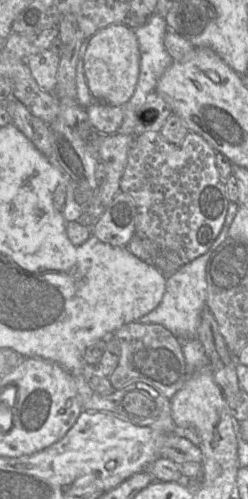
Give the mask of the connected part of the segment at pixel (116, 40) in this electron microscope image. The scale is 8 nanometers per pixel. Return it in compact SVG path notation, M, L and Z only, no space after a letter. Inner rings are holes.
M124 24L109 25L86 42L84 72L96 102L124 105L132 97L139 77L140 52L136 34Z

